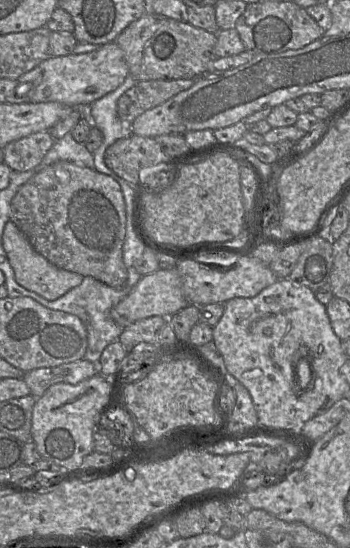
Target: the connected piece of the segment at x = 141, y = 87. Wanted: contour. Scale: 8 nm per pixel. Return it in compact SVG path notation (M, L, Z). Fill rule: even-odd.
M195 79L138 81L118 99L118 115L132 124L139 115L190 88L194 82Z

